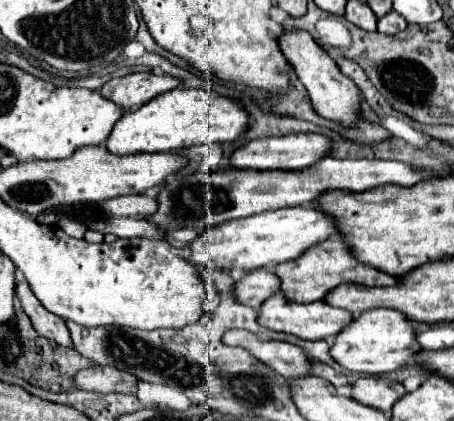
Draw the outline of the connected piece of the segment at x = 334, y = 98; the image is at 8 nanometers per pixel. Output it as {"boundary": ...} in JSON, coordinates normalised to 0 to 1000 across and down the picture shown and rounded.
{"boundary":[[[645,64],[637,74],[632,69],[623,74],[623,83],[615,88],[615,112],[628,140],[637,145],[637,154],[650,164],[654,188],[676,211],[694,264],[716,283],[747,287],[756,297],[778,297],[786,287],[786,264],[791,264],[791,211],[769,183],[760,183],[747,169],[738,145],[698,107],[698,97],[672,69]]]}

